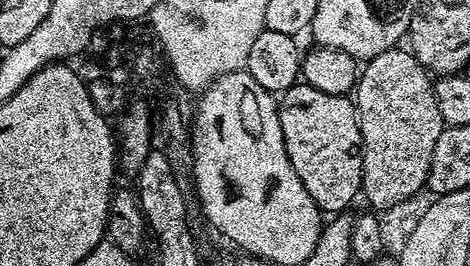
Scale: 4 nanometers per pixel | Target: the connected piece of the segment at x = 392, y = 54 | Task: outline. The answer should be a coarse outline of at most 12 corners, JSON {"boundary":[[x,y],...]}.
{"boundary":[[404,47],[360,69],[361,192],[373,210],[426,187],[443,127]]}

